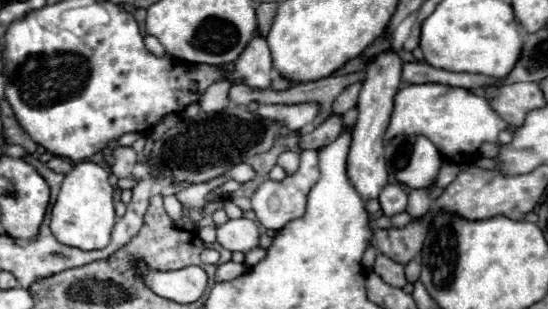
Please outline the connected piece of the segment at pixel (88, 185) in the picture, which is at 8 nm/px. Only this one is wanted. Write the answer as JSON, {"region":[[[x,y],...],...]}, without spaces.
{"region":[[[79,162],[65,176],[61,192],[51,210],[51,232],[61,244],[75,246],[79,250],[99,250],[109,244],[115,224],[115,210],[113,188],[107,178],[107,170],[93,162]]]}

